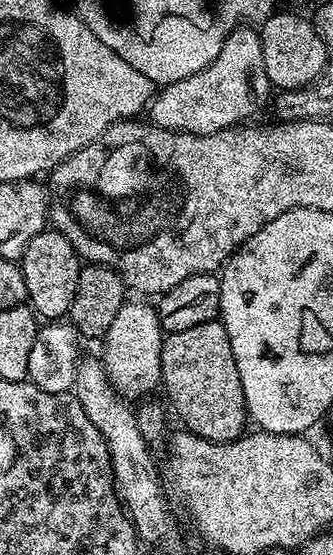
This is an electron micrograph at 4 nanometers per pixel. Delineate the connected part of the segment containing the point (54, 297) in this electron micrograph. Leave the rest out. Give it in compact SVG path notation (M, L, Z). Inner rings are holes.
M45 228L26 244L24 253L18 262L25 276L27 301L37 315L44 320L60 320L69 313L78 287L78 276L82 259L76 249L54 228Z

